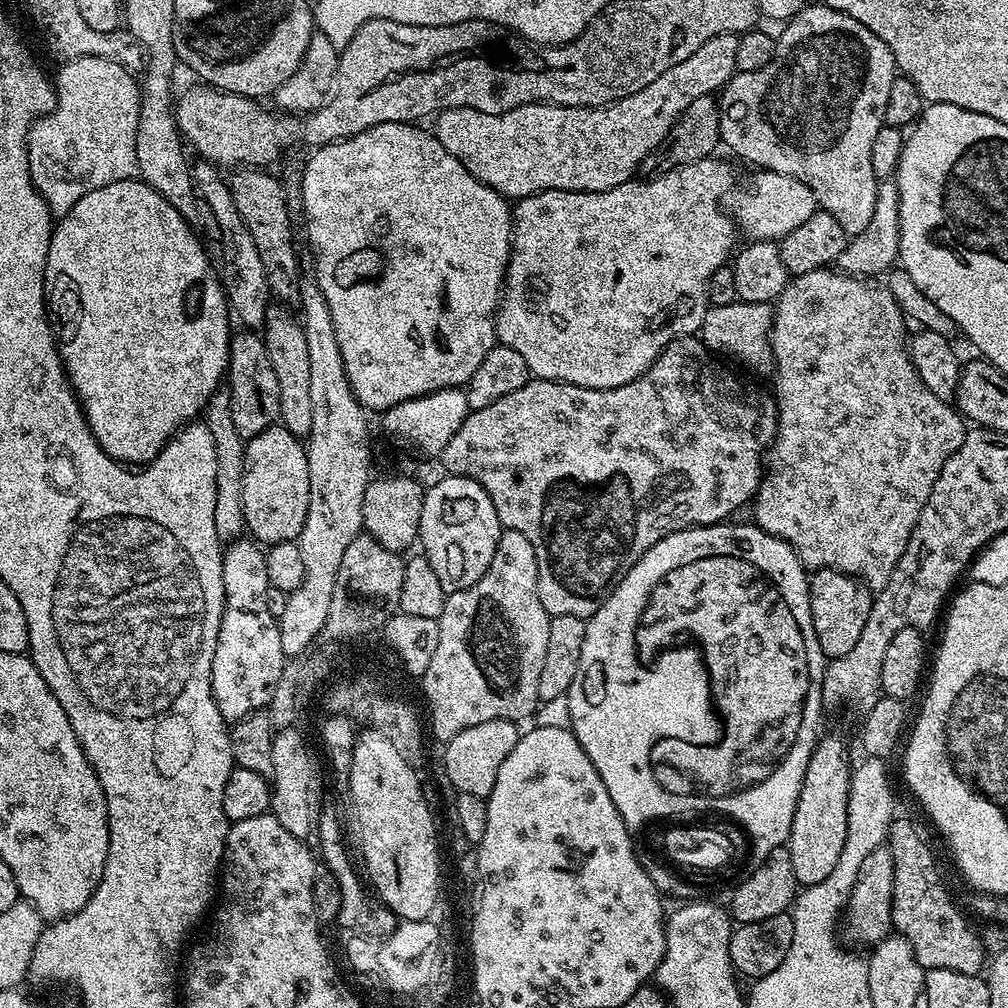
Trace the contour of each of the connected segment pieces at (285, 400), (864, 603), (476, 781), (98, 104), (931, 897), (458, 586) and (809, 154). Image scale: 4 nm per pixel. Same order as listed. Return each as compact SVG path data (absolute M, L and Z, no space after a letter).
M272 306L264 320L262 335L270 366L274 366L274 375L278 377L280 395L279 423L297 438L308 438L314 426L313 403L310 398L310 350L306 350L304 325L296 320L284 306Z
M818 568L811 573L808 582L810 618L814 622L814 634L822 654L828 660L844 656L858 642L862 626L872 609L873 593L869 592L854 576L847 576L833 568Z
M491 720L478 722L478 726L470 726L462 730L452 740L443 745L444 772L450 783L459 794L474 794L487 798L494 790L494 782L498 779L498 770L502 762L506 762L506 754L514 750L522 732L511 720Z
M83 56L82 58L74 58L59 65L60 73L54 76L54 93L56 95L56 105L52 110L33 121L27 132L27 162L28 173L31 176L31 182L36 188L36 192L48 203L48 211L53 217L59 218L65 216L67 212L74 206L74 202L78 202L78 198L82 198L86 194L90 194L90 190L98 190L102 186L110 186L110 182L118 182L119 180L131 180L137 175L136 158L135 158L135 132L139 126L139 108L141 85L138 83L137 77L133 75L129 69L122 67L118 62L114 62L110 58L98 58L97 56Z
M893 819L888 828L886 847L890 850L890 858L894 858L892 926L912 947L916 961L925 970L954 970L958 974L980 976L986 968L983 939L956 909L947 886L940 881L936 860L919 830L908 820Z
M445 475L425 491L420 519L419 547L434 566L445 594L466 590L486 574L500 541L502 525L486 490L477 480Z
M816 2L809 8L808 5L801 7L799 14L793 16L781 28L784 29L781 30L780 37L777 35L774 40L772 60L766 62L766 66L753 72L736 72L719 93L720 139L723 147L726 146L734 155L741 156L742 159L749 160L752 164L757 164L755 166L757 169L786 174L790 178L810 186L817 205L823 211L832 215L839 224L844 225L845 229L851 230L853 233L860 232L860 220L864 220L864 216L860 216L860 212L874 214L878 181L874 174L874 166L870 166L870 146L874 146L874 138L878 135L878 130L885 127L886 98L890 98L890 82L894 82L898 75L896 60L886 46L886 42L882 42L882 38L878 38L869 28L862 26L862 22L850 18L850 14L827 8L822 2Z

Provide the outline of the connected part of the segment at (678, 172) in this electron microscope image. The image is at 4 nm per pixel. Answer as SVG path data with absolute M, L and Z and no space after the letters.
M709 158L678 166L661 176L633 178L622 186L614 186L605 192L567 192L551 188L515 201L511 209L512 253L508 255L508 267L504 269L504 286L496 310L497 341L510 346L510 350L518 350L518 354L526 358L526 366L533 377L555 380L562 384L577 384L583 388L617 388L641 376L664 353L664 347L677 340L679 336L699 333L706 311L704 290L710 274L725 267L734 252L733 217L729 213L727 216L719 208L720 199L728 191L733 191L732 168L716 159Z

